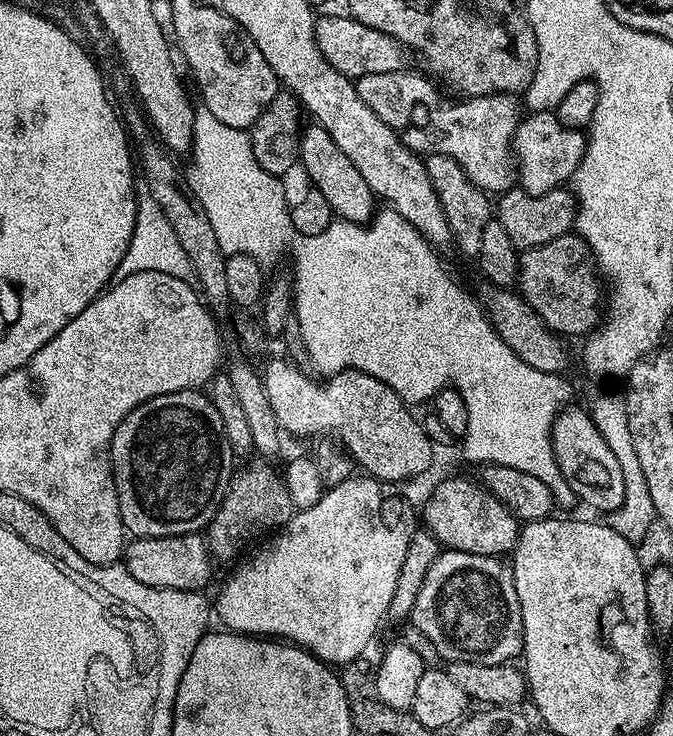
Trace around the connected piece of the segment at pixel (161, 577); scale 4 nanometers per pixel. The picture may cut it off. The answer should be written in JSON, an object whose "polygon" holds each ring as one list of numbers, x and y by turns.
{"polygon":[[200,534,142,536,133,539,125,547,122,563,130,570,130,574,134,574,134,578,138,578,138,582,146,582,146,586,199,592,207,589,208,579,212,576,214,557,208,550,207,539]]}

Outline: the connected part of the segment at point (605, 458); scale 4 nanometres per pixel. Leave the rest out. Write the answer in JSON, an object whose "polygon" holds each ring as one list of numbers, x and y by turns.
{"polygon":[[565,407,552,424,553,454,557,466,567,480,569,491,594,510,611,514,625,500,625,478,622,466,607,445,603,432,598,430,585,409]]}

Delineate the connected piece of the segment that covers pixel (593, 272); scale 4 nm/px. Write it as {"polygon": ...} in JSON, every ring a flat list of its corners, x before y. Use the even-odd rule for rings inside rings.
{"polygon":[[579,234,559,236,542,246,526,248,520,252,520,275,518,277,518,291,532,309,542,318,544,325,561,337,587,337,599,325,602,319,602,280,598,275,596,261,591,248]]}

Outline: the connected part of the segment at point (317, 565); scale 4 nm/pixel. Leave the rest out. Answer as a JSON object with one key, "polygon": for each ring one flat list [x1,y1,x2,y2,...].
{"polygon":[[354,474,346,482,327,489,314,506,299,509,283,528,264,542,269,544,261,543,251,553,253,556,221,586,216,600,214,596,214,612,224,623,221,625,230,632,279,638,304,648,329,666,359,661,368,643,375,638,380,623,385,623,406,549,418,527,417,509,415,512,411,502,396,488,399,487,387,480]]}

